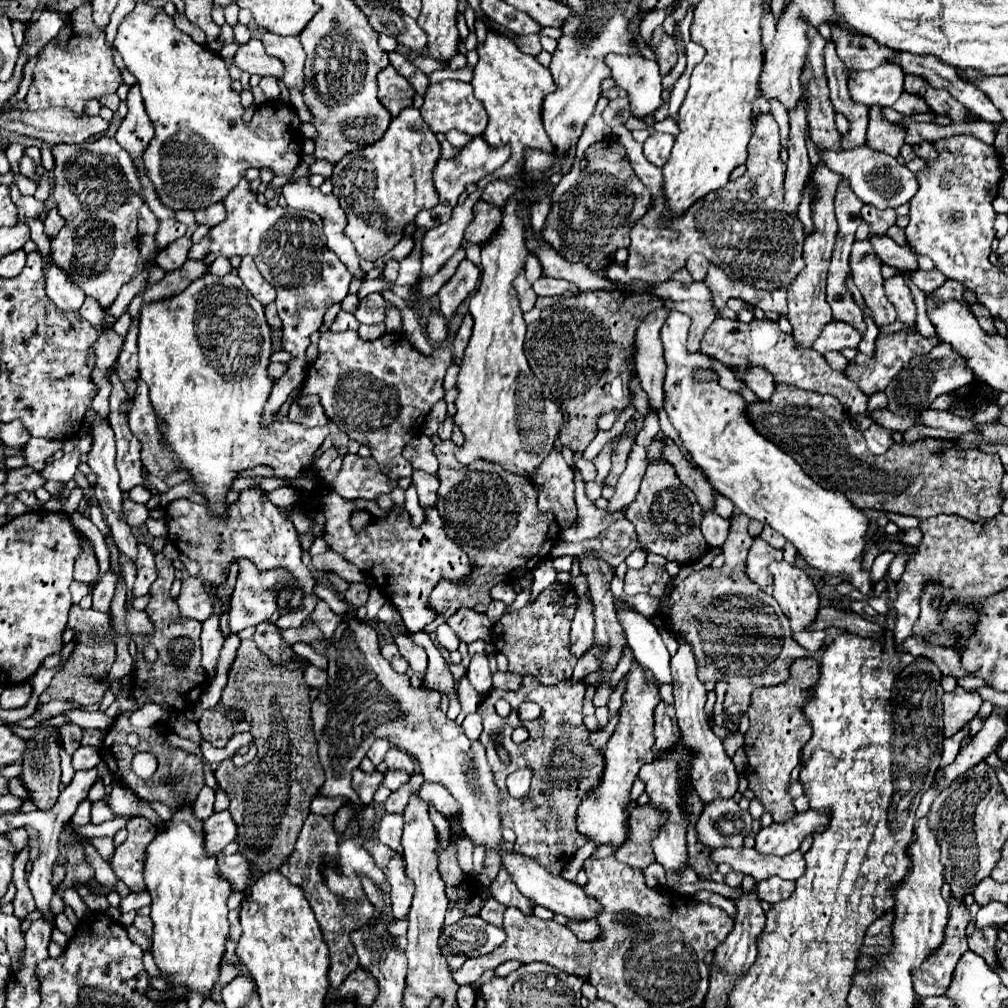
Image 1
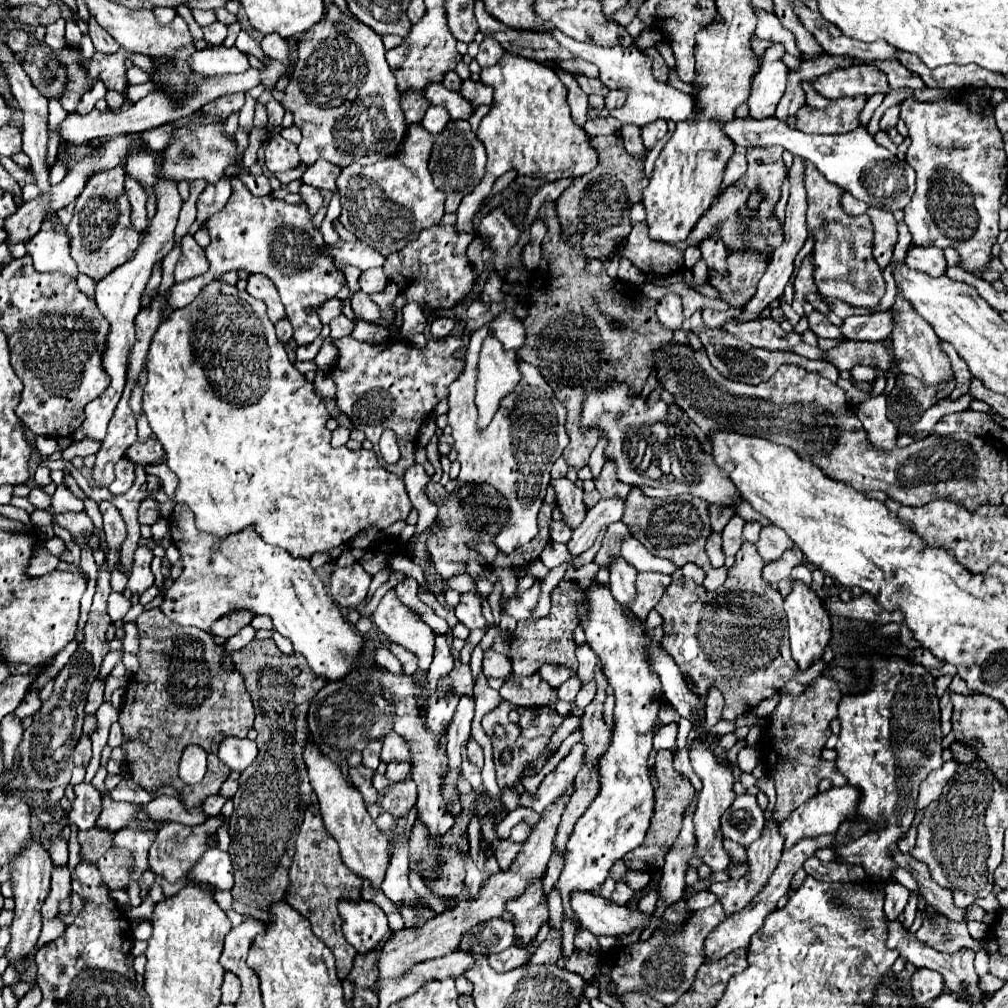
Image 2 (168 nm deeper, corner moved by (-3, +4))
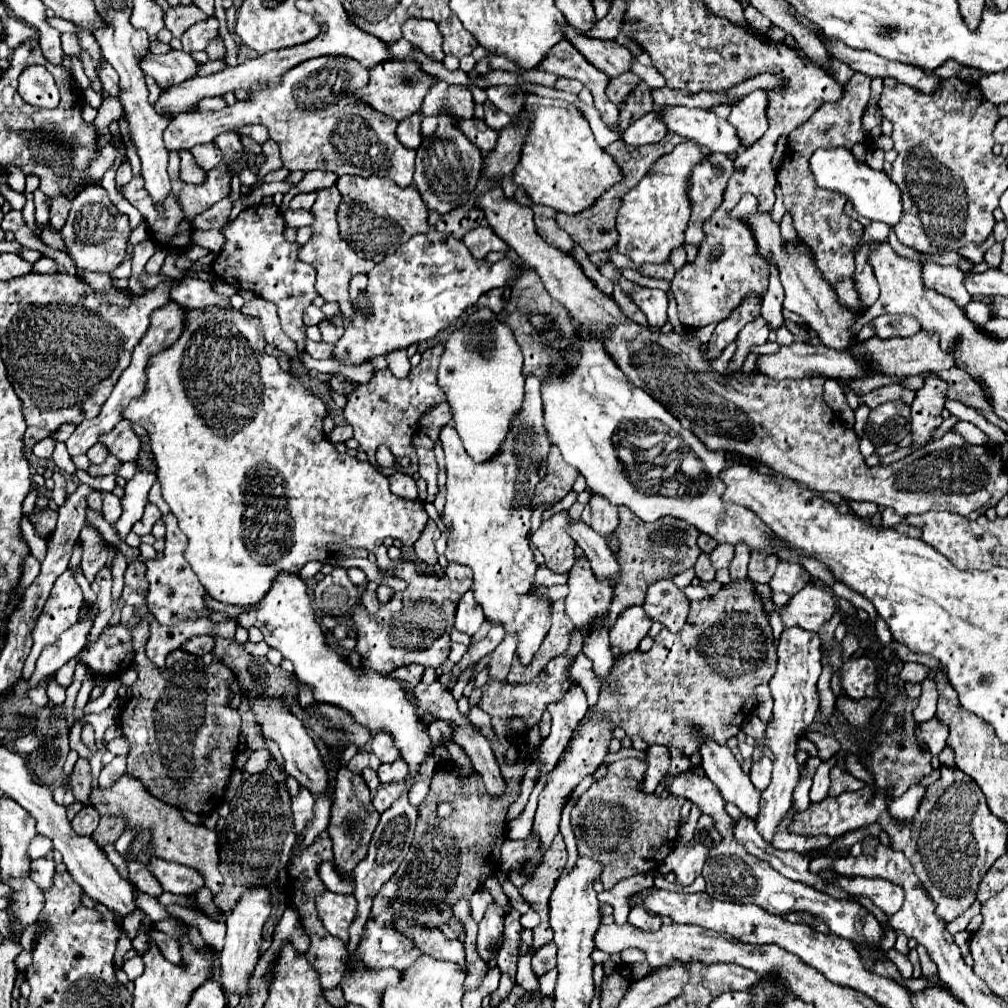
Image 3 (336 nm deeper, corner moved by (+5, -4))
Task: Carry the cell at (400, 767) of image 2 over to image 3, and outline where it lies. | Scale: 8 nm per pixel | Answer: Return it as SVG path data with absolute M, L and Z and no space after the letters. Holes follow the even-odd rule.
M397 759L393 763L383 763L379 769L379 779L381 783L397 783L397 781L403 781L405 775L407 775L407 763L403 759Z

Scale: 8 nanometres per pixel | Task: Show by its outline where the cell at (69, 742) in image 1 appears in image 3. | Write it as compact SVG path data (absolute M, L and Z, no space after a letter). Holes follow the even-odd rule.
M77 759L75 769L71 773L71 791L75 795L75 801L81 805L91 805L91 767L87 759Z

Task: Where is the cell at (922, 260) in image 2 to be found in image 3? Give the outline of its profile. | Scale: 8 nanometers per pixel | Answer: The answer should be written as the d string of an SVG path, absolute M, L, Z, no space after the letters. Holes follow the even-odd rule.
M923 263L923 281L929 289L935 289L941 295L951 297L959 307L965 307L971 301L963 285L965 273L959 267L941 267L935 263Z

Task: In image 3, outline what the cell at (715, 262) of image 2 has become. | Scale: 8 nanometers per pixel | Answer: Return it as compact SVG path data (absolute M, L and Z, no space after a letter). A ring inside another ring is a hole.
M709 153L697 169L691 171L689 201L691 201L691 219L685 231L685 241L699 245L703 241L703 223L713 215L717 205L723 201L723 191L733 173L733 161L723 153Z

